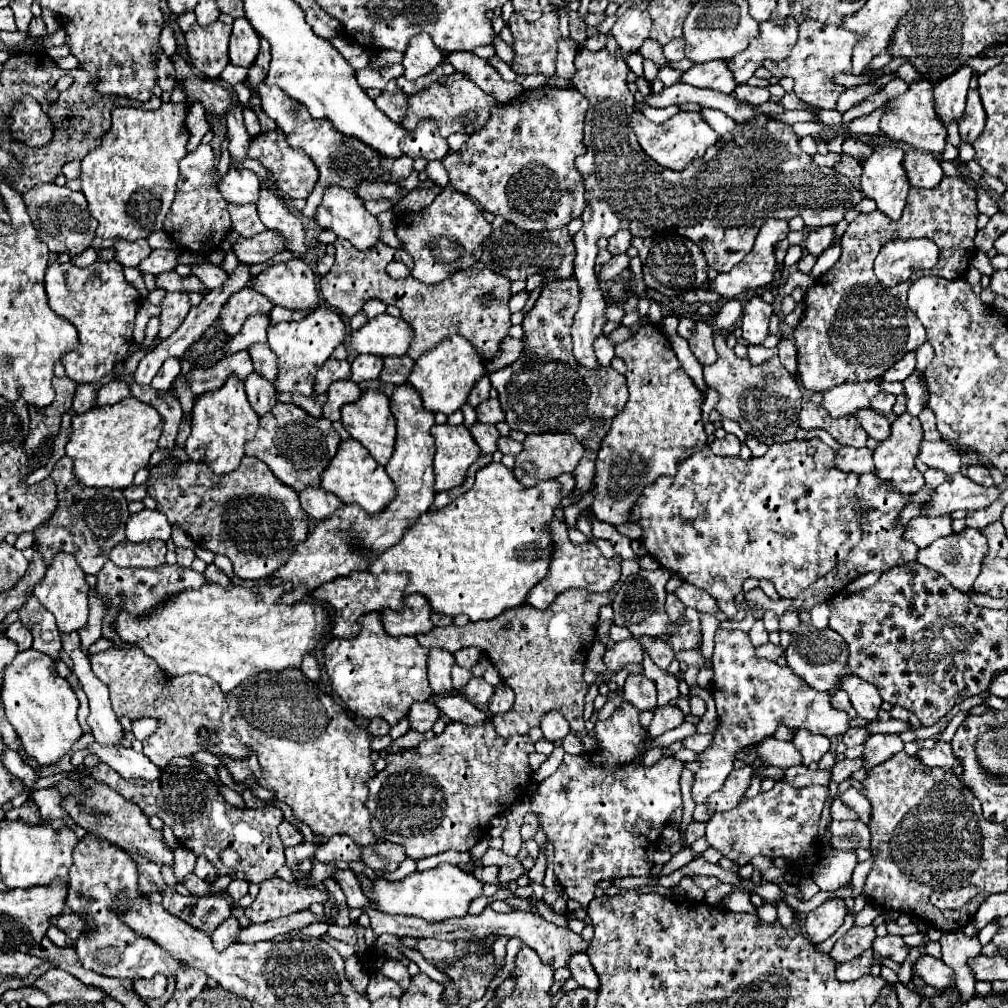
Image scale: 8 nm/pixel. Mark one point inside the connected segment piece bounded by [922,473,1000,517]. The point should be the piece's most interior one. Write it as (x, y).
(957, 492)

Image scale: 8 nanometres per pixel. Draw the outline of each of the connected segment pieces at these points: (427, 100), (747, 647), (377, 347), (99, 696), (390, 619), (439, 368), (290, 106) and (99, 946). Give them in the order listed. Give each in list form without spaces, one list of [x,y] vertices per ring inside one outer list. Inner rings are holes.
[[[454,73],[446,85],[432,85],[430,89],[414,93],[408,99],[408,111],[400,125],[409,131],[414,131],[420,121],[434,119],[438,123],[438,131],[442,137],[448,137],[452,133],[470,135],[488,121],[488,113],[494,105],[496,105],[496,99],[492,95],[484,93],[474,81],[468,79],[468,75]]]
[[[722,629],[722,631],[716,633],[716,647],[714,647],[714,657],[712,657],[712,667],[714,667],[712,697],[714,697],[716,709],[718,709],[718,727],[714,731],[714,743],[708,749],[704,749],[702,753],[696,755],[696,759],[700,761],[700,771],[694,773],[694,785],[692,785],[692,799],[694,799],[696,805],[706,803],[706,799],[724,785],[724,779],[734,769],[736,753],[740,749],[752,747],[752,745],[772,737],[774,731],[778,729],[778,725],[786,725],[788,729],[794,729],[794,731],[808,729],[810,733],[818,733],[818,735],[824,735],[828,739],[834,739],[834,737],[848,731],[850,717],[844,711],[834,709],[830,705],[828,693],[814,691],[806,681],[798,679],[798,675],[794,675],[790,671],[790,667],[780,667],[774,661],[756,657],[754,647],[748,639],[748,633],[744,633],[744,631]]]
[[[388,313],[368,319],[358,331],[352,331],[352,349],[356,353],[370,353],[382,357],[400,357],[408,351],[414,331],[404,319]]]
[[[62,633],[62,645],[64,651],[70,655],[74,667],[74,675],[80,679],[82,689],[90,701],[90,715],[88,715],[88,725],[98,739],[98,743],[104,745],[118,745],[120,739],[124,737],[122,727],[110,707],[110,697],[108,697],[108,687],[90,671],[90,659],[88,655],[82,653],[80,649],[80,639],[78,633]]]
[[[408,595],[400,611],[382,609],[382,625],[392,637],[400,635],[422,635],[428,633],[432,625],[430,621],[430,605],[422,595]]]
[[[452,335],[442,339],[434,349],[416,359],[414,369],[408,375],[408,383],[420,393],[426,411],[440,411],[444,415],[450,415],[466,403],[470,389],[484,373],[484,361],[478,357],[476,349],[462,335]]]
[[[244,79],[244,85],[250,89],[250,93],[258,95],[262,101],[262,109],[266,111],[266,115],[270,119],[276,121],[276,125],[286,133],[288,143],[294,149],[304,149],[306,155],[310,155],[310,159],[316,163],[318,171],[320,171],[320,179],[316,189],[312,191],[312,195],[306,199],[304,209],[300,211],[304,217],[313,218],[316,207],[322,201],[322,191],[330,185],[340,185],[352,193],[356,193],[356,187],[362,181],[376,181],[380,175],[388,173],[392,175],[392,183],[396,183],[400,177],[408,177],[412,173],[412,159],[410,157],[400,157],[400,159],[382,159],[376,151],[370,151],[368,145],[364,145],[362,141],[354,139],[354,137],[346,137],[340,135],[338,131],[334,131],[334,125],[326,119],[314,119],[310,117],[310,113],[294,99],[290,99],[280,87],[266,87],[264,83],[260,83],[258,87],[250,87],[248,79]]]
[[[92,833],[82,839],[74,849],[74,863],[69,869],[68,905],[77,909],[87,923],[88,929],[76,941],[76,953],[84,969],[94,971],[104,977],[118,979],[150,979],[156,973],[166,977],[176,975],[178,961],[174,961],[162,947],[158,947],[152,939],[146,939],[126,927],[116,913],[116,908],[126,906],[132,899],[140,897],[138,893],[138,871],[136,863],[130,855]]]

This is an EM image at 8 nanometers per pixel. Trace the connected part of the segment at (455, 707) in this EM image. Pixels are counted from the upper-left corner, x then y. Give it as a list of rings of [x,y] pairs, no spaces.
[[[462,695],[432,697],[432,701],[438,707],[438,711],[442,713],[442,717],[446,717],[450,721],[460,721],[460,723],[466,723],[466,725],[482,725],[488,719],[488,715],[484,711],[474,707]]]

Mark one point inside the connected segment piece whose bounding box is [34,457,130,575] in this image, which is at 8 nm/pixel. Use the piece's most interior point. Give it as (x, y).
(88, 522)

